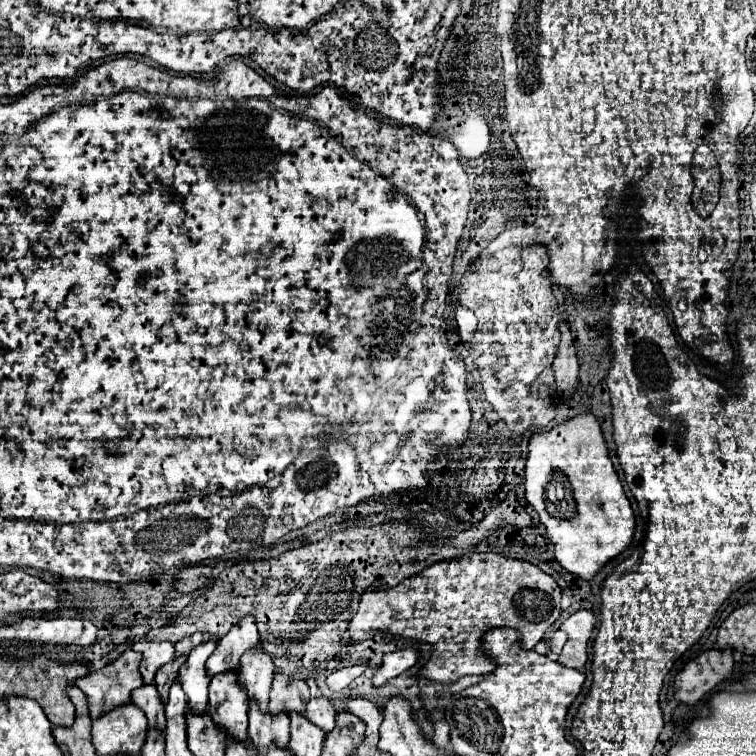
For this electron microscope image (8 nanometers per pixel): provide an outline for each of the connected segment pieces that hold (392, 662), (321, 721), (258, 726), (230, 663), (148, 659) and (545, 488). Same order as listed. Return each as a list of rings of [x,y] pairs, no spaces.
[[[405,648],[405,650],[397,650],[391,654],[385,654],[383,664],[379,666],[379,670],[373,676],[373,686],[383,686],[387,684],[391,678],[399,676],[401,672],[409,670],[411,666],[415,666],[415,662],[419,660],[419,652],[413,648]]]
[[[315,678],[307,680],[307,684],[309,684],[309,690],[311,690],[311,698],[309,698],[307,706],[305,706],[305,716],[307,716],[315,726],[323,728],[323,732],[333,730],[333,726],[335,726],[335,714],[337,714],[337,712],[335,712],[331,700],[321,694]]]
[[[251,698],[249,706],[249,728],[247,728],[249,740],[255,748],[259,748],[261,754],[267,752],[269,744],[277,744],[281,748],[287,748],[289,744],[289,716],[285,712],[279,714],[261,714],[257,702]]]
[[[253,616],[241,618],[219,642],[215,652],[207,660],[207,672],[209,676],[215,676],[217,672],[237,670],[239,660],[245,650],[251,650],[259,644],[259,632],[255,626]]]
[[[139,640],[133,644],[133,650],[141,652],[143,654],[143,660],[141,660],[141,676],[145,680],[145,684],[151,684],[153,678],[155,678],[155,672],[167,664],[169,660],[175,658],[175,648],[171,642],[163,640],[163,642],[157,642],[157,640]]]
[[[581,414],[551,432],[535,434],[525,466],[527,502],[537,510],[555,546],[555,560],[571,574],[593,580],[633,540],[635,516],[607,454],[595,416]]]

